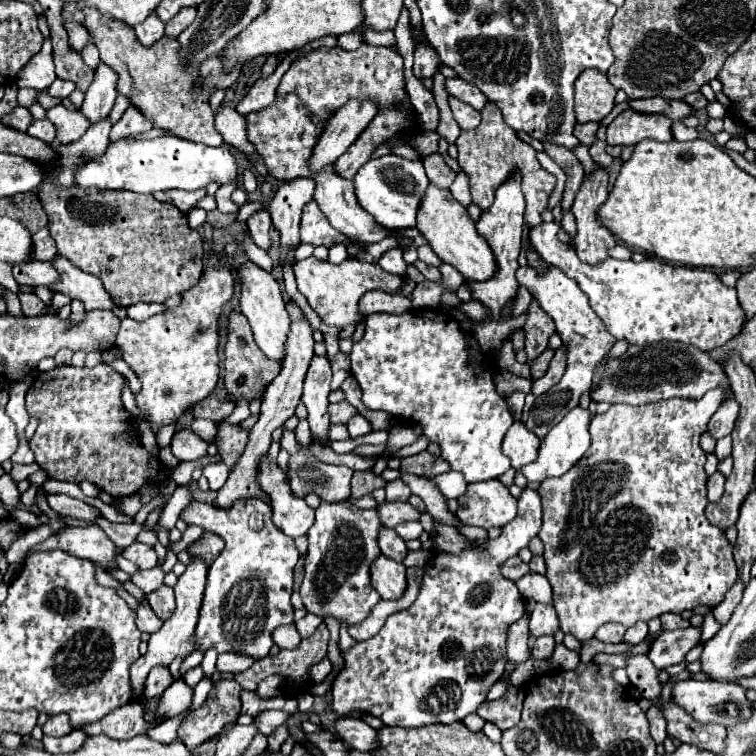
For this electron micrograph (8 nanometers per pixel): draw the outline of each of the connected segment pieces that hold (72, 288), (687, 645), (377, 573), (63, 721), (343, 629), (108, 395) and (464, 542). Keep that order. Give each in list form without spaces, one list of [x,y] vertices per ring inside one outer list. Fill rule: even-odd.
[[[56,256],[56,260],[52,262],[54,268],[58,270],[58,274],[62,276],[62,282],[58,288],[58,292],[64,292],[70,298],[76,298],[84,304],[85,310],[112,310],[114,308],[114,300],[112,296],[106,292],[106,288],[102,286],[100,278],[82,272],[80,268],[76,268],[70,260]]]
[[[678,628],[672,632],[662,632],[650,646],[648,658],[654,662],[658,670],[684,662],[684,656],[690,648],[700,642],[700,628]]]
[[[378,556],[370,566],[372,586],[382,600],[400,600],[406,590],[406,566],[392,562],[390,558]]]
[[[60,714],[60,716],[50,716],[42,726],[42,730],[46,736],[66,736],[72,730],[72,726],[68,726],[68,718]]]
[[[342,624],[339,630],[339,641],[338,641],[338,648],[340,652],[343,652],[353,645],[355,645],[356,641],[349,635],[348,627],[346,624]]]
[[[98,364],[94,368],[74,368],[74,366],[56,366],[50,372],[38,374],[26,394],[26,410],[32,418],[36,418],[40,424],[36,428],[34,438],[30,440],[30,450],[36,456],[36,462],[40,468],[48,472],[54,480],[64,482],[80,482],[88,480],[96,484],[100,490],[108,492],[110,496],[130,496],[144,486],[144,482],[164,482],[166,478],[156,472],[150,474],[146,470],[150,454],[146,448],[136,442],[130,434],[130,414],[122,408],[120,390],[122,390],[122,374],[112,370],[108,364]]]
[[[436,524],[436,532],[438,536],[434,538],[434,546],[444,550],[444,552],[452,552],[452,554],[460,554],[464,552],[464,548],[470,548],[470,542],[464,534],[460,534],[456,528],[450,528],[446,524]]]

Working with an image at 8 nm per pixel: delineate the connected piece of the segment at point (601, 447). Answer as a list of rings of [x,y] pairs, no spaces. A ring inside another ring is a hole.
[[[718,386],[714,390],[708,390],[698,400],[670,398],[670,400],[652,402],[652,404],[644,404],[644,406],[614,404],[608,412],[596,414],[594,420],[590,422],[592,446],[588,448],[584,458],[580,458],[580,462],[576,462],[576,466],[572,466],[568,470],[568,474],[562,474],[560,478],[548,478],[540,484],[538,492],[542,496],[544,514],[542,514],[542,530],[538,532],[538,538],[544,542],[546,578],[552,586],[552,592],[554,592],[554,608],[556,608],[556,614],[558,614],[558,620],[560,620],[560,630],[564,634],[572,634],[576,640],[588,642],[588,640],[594,638],[596,630],[602,624],[608,624],[608,622],[618,622],[618,624],[624,624],[628,628],[628,626],[636,624],[638,620],[648,622],[648,620],[664,614],[664,612],[680,614],[684,610],[692,610],[696,604],[716,608],[724,600],[726,592],[734,586],[734,582],[736,582],[736,564],[734,564],[734,558],[732,558],[732,544],[728,542],[726,532],[720,530],[718,526],[710,524],[708,518],[704,516],[704,506],[708,504],[708,500],[706,500],[708,474],[704,470],[706,454],[698,444],[700,434],[706,430],[712,414],[724,402],[726,394],[728,394],[728,390]]]

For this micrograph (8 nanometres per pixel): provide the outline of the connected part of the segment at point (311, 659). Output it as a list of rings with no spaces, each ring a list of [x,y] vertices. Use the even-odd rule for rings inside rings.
[[[322,622],[322,624],[318,626],[318,630],[314,632],[314,636],[304,638],[304,640],[298,644],[298,648],[294,648],[294,650],[280,650],[276,656],[266,656],[266,658],[262,658],[262,660],[254,662],[248,670],[236,674],[236,682],[238,682],[242,688],[246,688],[246,690],[256,690],[256,686],[258,686],[260,680],[264,680],[264,678],[268,678],[268,676],[272,676],[272,674],[282,674],[282,676],[286,678],[286,690],[294,692],[298,686],[306,686],[306,682],[308,682],[308,668],[314,666],[314,664],[318,664],[318,662],[326,656],[326,646],[328,646],[328,628],[326,628],[326,624]]]

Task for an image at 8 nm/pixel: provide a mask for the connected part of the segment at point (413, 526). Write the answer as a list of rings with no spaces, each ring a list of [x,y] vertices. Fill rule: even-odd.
[[[402,522],[402,524],[396,526],[394,530],[396,530],[398,536],[404,538],[404,540],[412,540],[412,538],[418,538],[418,536],[422,534],[420,522]]]

